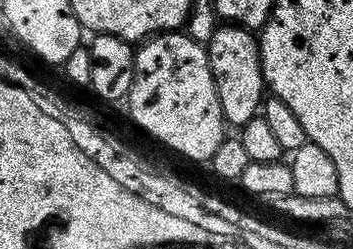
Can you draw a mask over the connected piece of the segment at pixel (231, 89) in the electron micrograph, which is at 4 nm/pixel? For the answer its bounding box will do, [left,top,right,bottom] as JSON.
[205,24,268,128]

